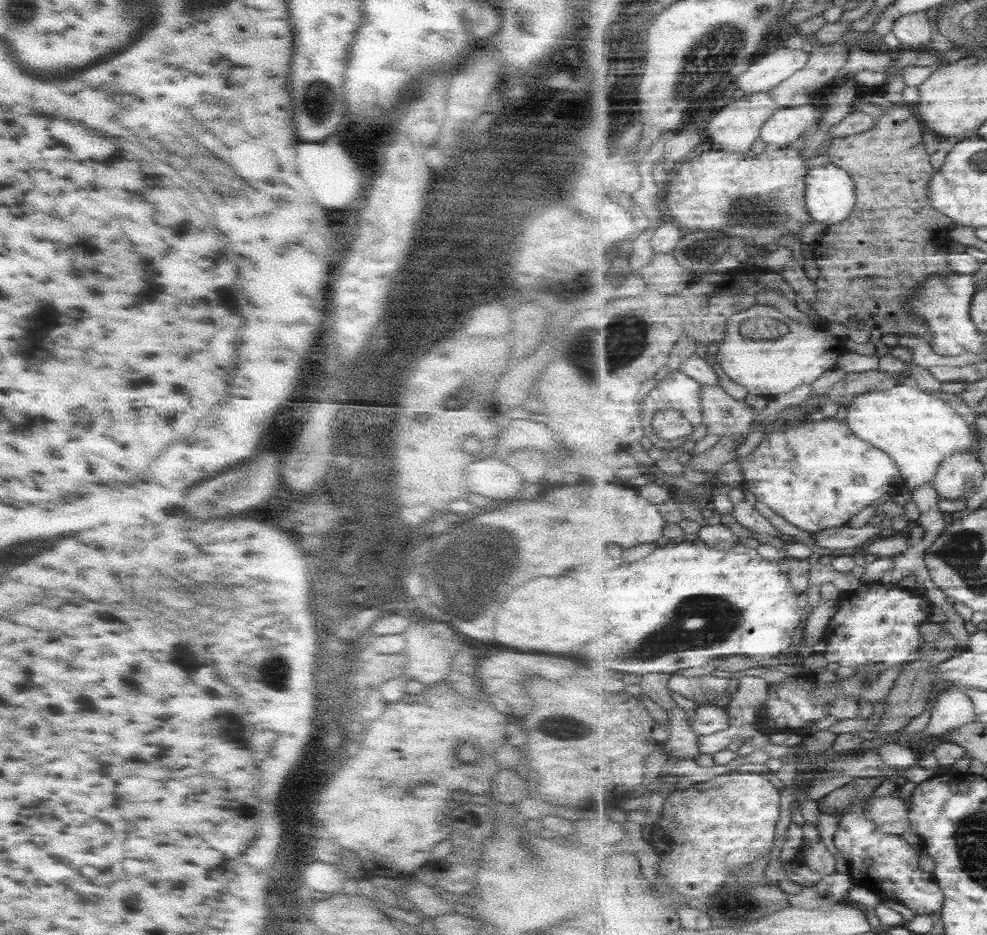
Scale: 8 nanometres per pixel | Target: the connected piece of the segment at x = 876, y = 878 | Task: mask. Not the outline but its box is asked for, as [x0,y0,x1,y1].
[834,778,946,915]

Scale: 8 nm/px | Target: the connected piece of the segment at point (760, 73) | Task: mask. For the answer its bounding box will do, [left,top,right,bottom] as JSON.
[736,46,811,94]

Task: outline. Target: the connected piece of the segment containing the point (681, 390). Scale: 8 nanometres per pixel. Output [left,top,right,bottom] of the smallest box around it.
[641,370,710,452]

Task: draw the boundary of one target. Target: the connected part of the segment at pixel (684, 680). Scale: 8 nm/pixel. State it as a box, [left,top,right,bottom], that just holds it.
[669,673,730,706]

